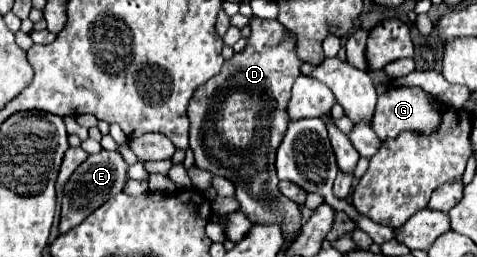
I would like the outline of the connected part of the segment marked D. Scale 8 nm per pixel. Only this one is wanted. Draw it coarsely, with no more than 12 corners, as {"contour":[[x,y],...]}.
{"contour":[[279,21],[187,107],[195,165],[253,223],[301,231],[275,151],[303,61]]}

